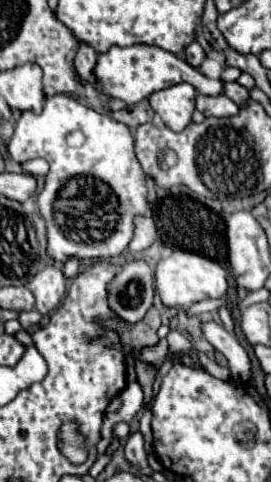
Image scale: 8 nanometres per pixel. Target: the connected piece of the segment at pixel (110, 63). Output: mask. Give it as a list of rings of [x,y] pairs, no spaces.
[[[132,45],[132,47],[110,47],[106,53],[98,55],[96,67],[96,91],[102,95],[110,95],[114,99],[122,99],[126,105],[140,103],[150,93],[178,85],[178,83],[190,83],[198,93],[204,95],[220,95],[222,83],[204,77],[200,71],[196,71],[192,65],[188,65],[178,55],[172,55],[170,51],[164,51],[160,47],[152,45]]]

